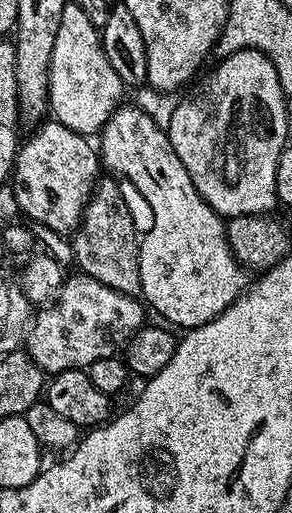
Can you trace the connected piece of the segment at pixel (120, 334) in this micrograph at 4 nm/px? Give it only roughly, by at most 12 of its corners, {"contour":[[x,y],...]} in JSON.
{"contour":[[81,273],[39,311],[24,350],[50,377],[115,357],[141,298]]}

